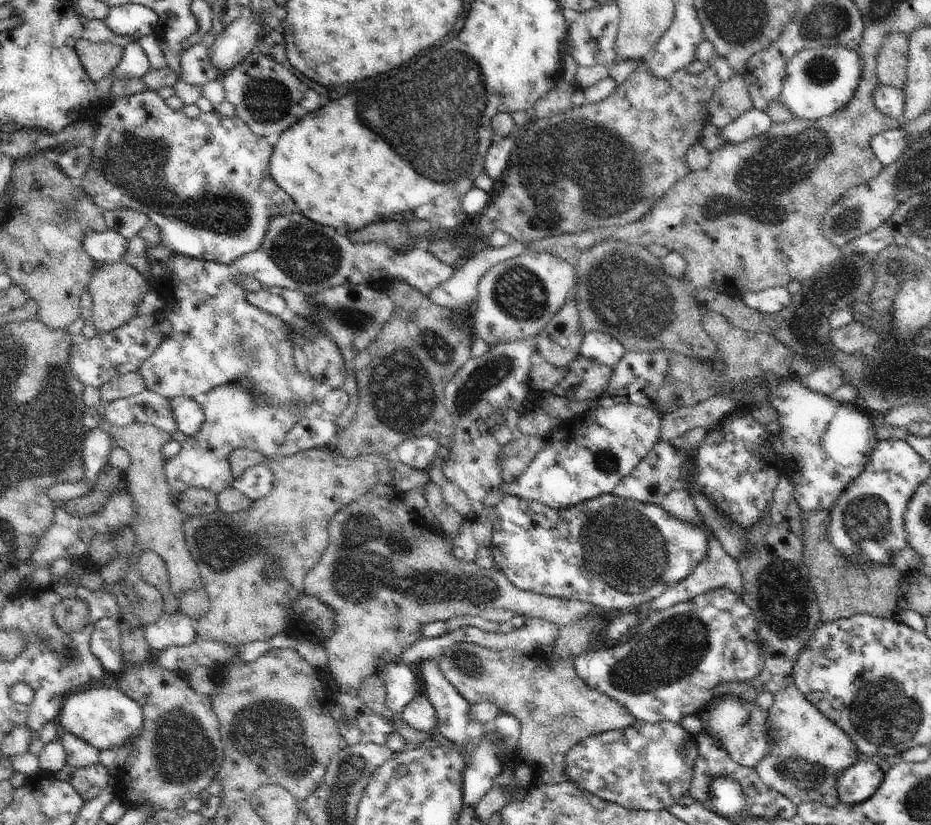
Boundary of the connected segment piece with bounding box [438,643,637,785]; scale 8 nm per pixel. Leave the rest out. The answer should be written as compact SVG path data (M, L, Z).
M460 643L448 648L438 660L442 675L471 706L492 702L502 714L512 714L520 720L520 737L517 752L531 765L533 785L556 784L567 780L564 759L566 753L582 740L603 732L620 730L637 721L628 708L606 693L590 688L578 674L575 662L562 660L560 656L548 655L544 650L526 654L518 650L491 650L473 643Z

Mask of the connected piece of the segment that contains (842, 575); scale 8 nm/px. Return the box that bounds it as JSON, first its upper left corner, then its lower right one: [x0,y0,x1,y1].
[803,510,904,623]

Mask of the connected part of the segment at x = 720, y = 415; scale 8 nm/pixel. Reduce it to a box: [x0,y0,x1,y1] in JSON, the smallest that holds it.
[660,396,735,442]

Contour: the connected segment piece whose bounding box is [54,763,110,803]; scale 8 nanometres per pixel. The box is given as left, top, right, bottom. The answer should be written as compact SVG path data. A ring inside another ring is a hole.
M101 763L80 768L74 768L67 764L62 770L54 772L54 775L58 780L69 782L86 803L96 798L104 790L110 772Z

